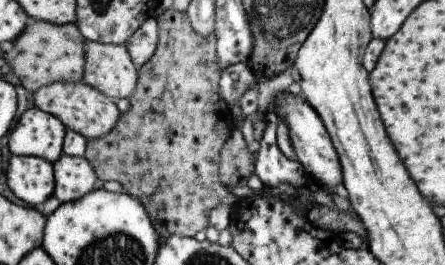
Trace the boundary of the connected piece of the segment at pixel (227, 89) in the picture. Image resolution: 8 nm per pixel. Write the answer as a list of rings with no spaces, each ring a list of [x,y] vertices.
[[[247,62],[227,65],[220,71],[219,96],[230,107],[233,100],[239,100],[245,89],[255,82],[257,80],[249,70]]]

